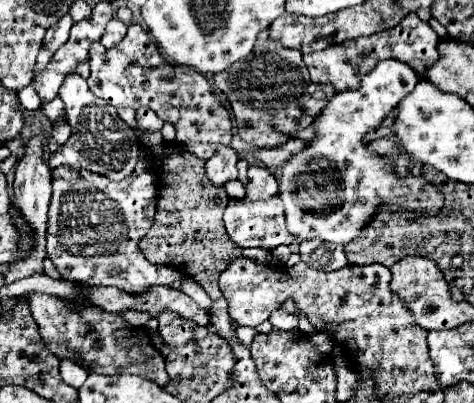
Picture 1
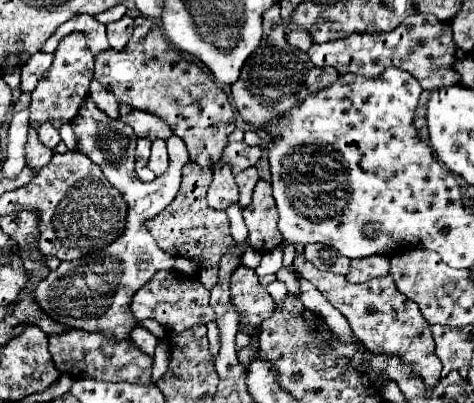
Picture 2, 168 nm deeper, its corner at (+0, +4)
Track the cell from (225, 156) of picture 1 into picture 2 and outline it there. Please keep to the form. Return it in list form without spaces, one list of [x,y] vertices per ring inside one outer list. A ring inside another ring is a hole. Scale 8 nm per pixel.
[[[211,164],[213,170],[213,182],[207,192],[207,202],[215,210],[225,210],[231,202],[237,202],[239,188],[235,184],[233,172],[229,164]]]

